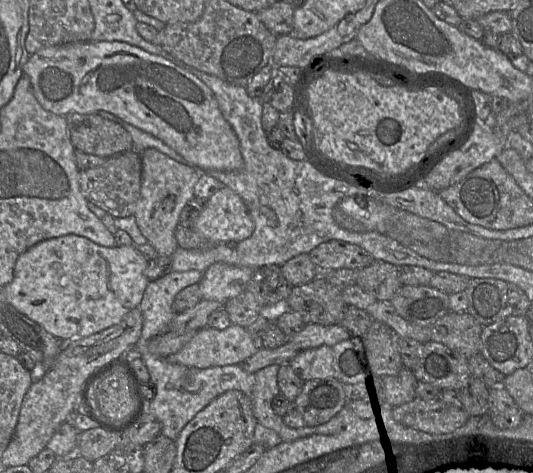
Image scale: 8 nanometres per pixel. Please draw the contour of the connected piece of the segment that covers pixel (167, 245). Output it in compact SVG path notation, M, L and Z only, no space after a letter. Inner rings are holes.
M154 148L141 152L141 163L141 187L134 217L147 243L154 247L159 256L170 257L178 248L174 233L179 225L180 213L187 202L194 198L194 186L201 171L176 162Z

